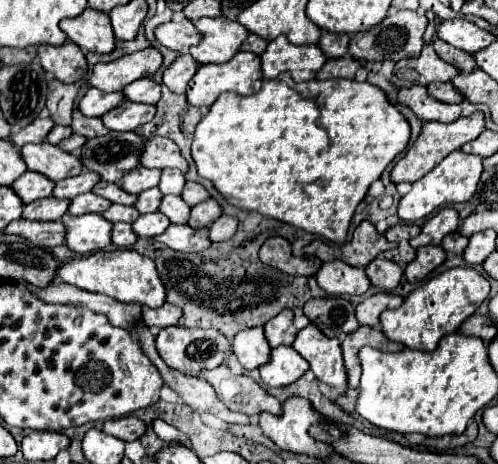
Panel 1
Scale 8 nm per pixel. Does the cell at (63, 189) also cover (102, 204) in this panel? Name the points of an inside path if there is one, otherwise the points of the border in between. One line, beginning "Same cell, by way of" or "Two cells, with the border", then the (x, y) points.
Two cells, with the border (70, 201), (73, 200), (73, 198), (80, 196), (81, 194), (86, 194), (87, 192), (92, 191)

